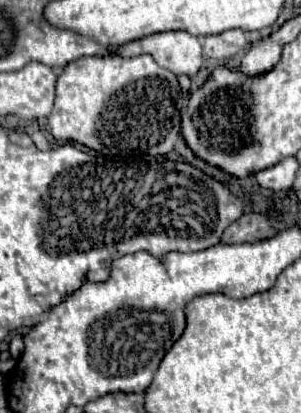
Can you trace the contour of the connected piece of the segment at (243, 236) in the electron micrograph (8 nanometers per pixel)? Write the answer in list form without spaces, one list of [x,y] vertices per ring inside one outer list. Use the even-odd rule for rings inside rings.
[[[249,213],[239,217],[233,225],[229,225],[223,235],[221,235],[221,243],[229,243],[229,245],[237,245],[237,243],[257,243],[257,241],[265,241],[273,235],[273,229],[269,227],[267,219],[259,213]]]

